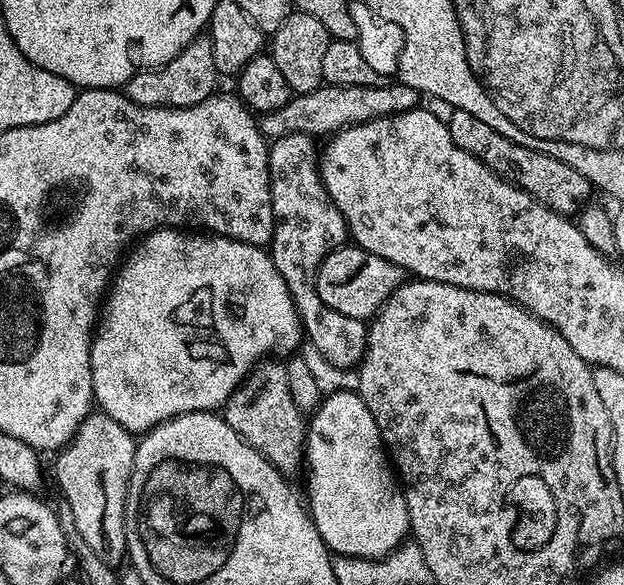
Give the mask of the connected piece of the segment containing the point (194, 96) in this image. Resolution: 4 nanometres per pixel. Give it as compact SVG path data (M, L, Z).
M208 35L196 36L187 47L171 62L161 68L149 68L145 72L137 72L125 85L123 91L126 98L139 106L152 108L186 108L203 102L218 91L219 73L215 66L215 58L211 55L211 42Z

